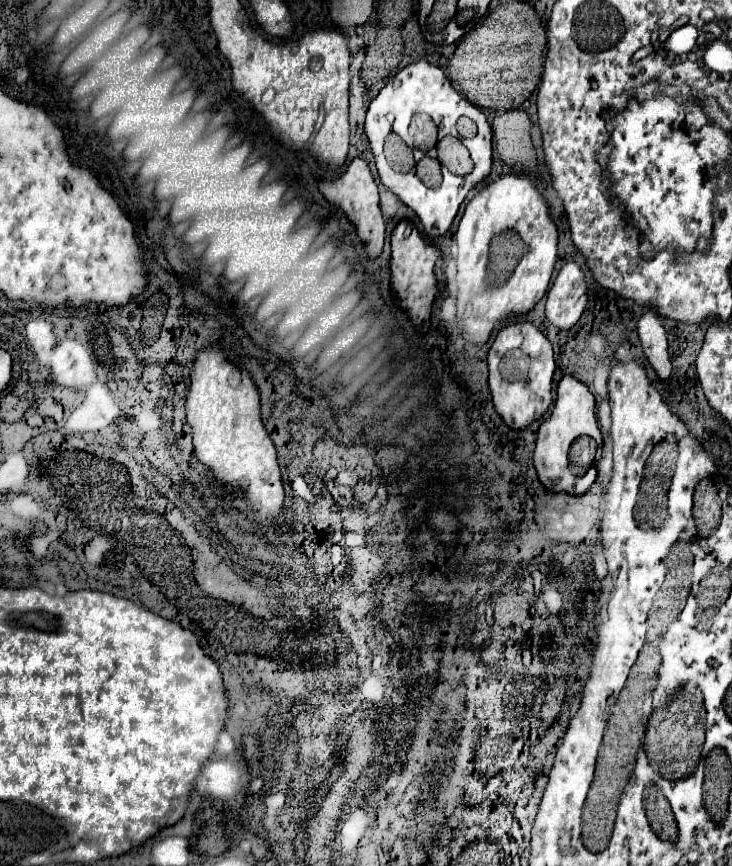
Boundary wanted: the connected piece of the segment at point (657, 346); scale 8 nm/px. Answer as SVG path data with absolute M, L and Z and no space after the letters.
M647 312L647 314L641 316L639 338L641 338L643 352L649 360L649 364L653 366L655 374L661 380L669 380L671 360L669 360L669 352L667 352L667 336L665 336L665 330L663 330L661 320L657 318L657 314Z

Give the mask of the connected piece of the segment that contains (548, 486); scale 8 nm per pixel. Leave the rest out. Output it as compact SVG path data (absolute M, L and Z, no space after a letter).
M563 376L563 380L557 386L557 402L553 406L553 414L539 428L539 438L537 438L535 456L533 456L537 478L545 490L555 492L555 494L567 492L573 496L583 496L589 490L593 482L593 474L587 472L587 476L573 476L569 470L569 460L567 460L569 446L579 436L591 436L595 440L601 440L601 432L599 432L597 416L595 416L595 398L583 382L579 382L573 376Z

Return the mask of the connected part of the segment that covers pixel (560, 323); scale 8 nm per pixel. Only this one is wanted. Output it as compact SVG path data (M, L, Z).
M569 262L555 278L545 304L545 318L559 330L569 330L587 306L587 284L575 262Z

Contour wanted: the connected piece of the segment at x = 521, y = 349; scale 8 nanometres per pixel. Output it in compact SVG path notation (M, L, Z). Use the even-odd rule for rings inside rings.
M515 322L499 330L489 350L489 388L493 406L513 430L525 430L551 406L551 378L555 372L553 348L543 332L531 322Z

